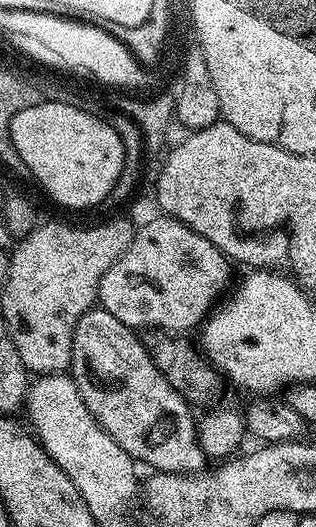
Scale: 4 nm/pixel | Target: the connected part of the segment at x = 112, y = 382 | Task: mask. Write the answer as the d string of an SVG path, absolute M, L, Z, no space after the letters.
M94 307L88 309L75 323L75 335L73 336L73 364L71 376L79 387L79 395L83 395L83 403L87 403L87 411L95 415L95 419L127 451L134 462L146 461L150 470L158 473L199 473L206 468L207 458L201 441L197 437L198 422L193 421L194 410L190 402L182 397L171 383L167 383L165 376L159 371L159 367L153 362L153 354L140 341L138 334L127 328L115 315L111 315L106 309Z

